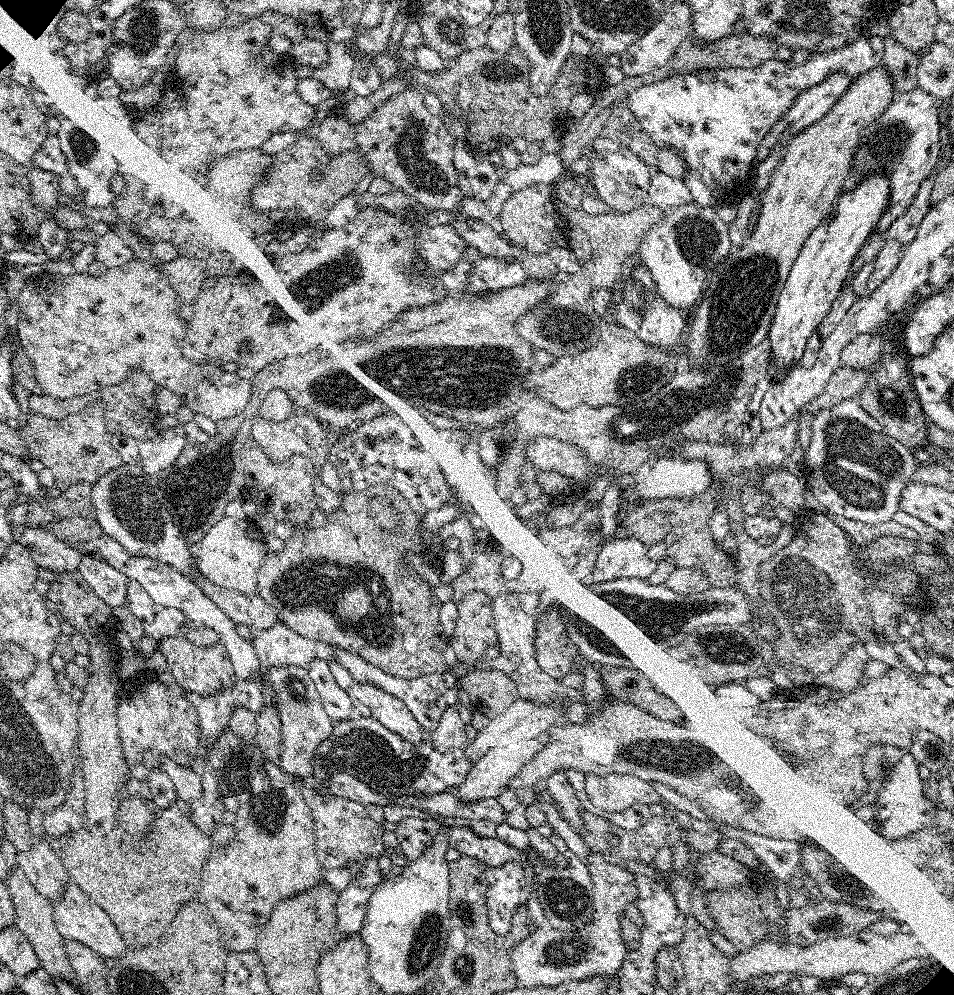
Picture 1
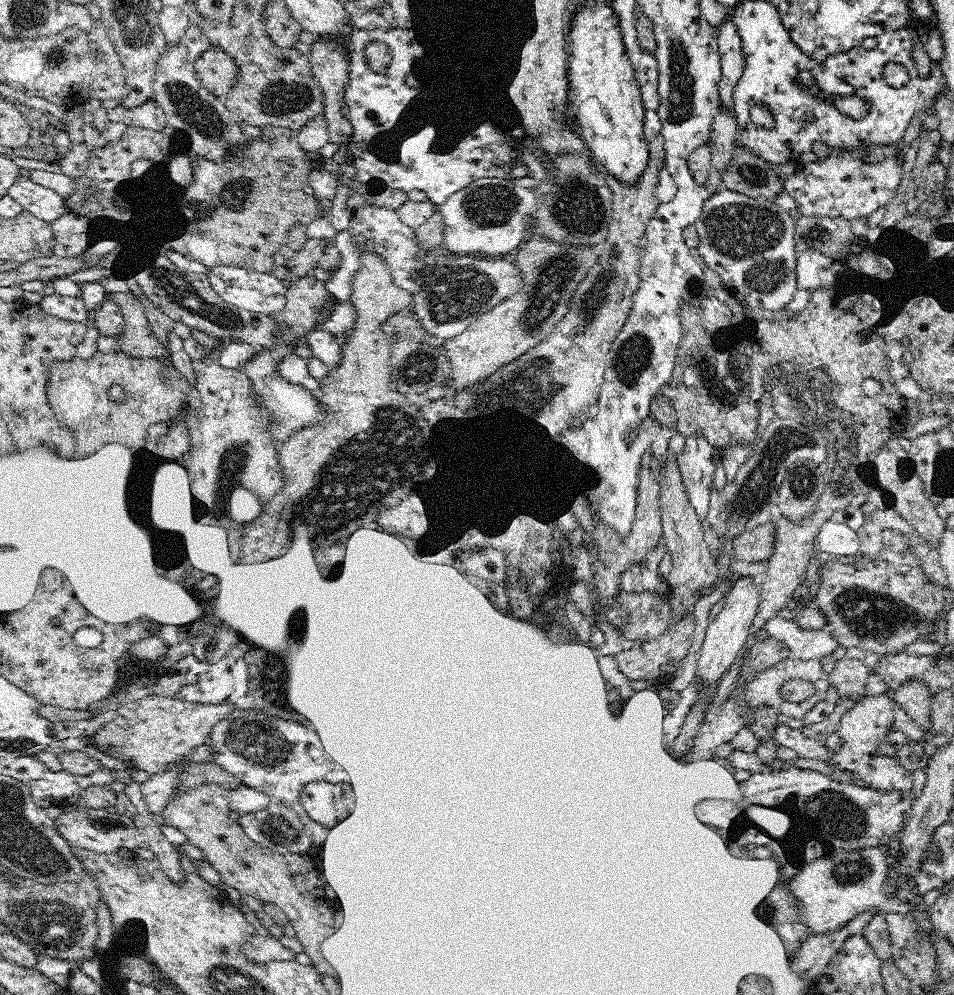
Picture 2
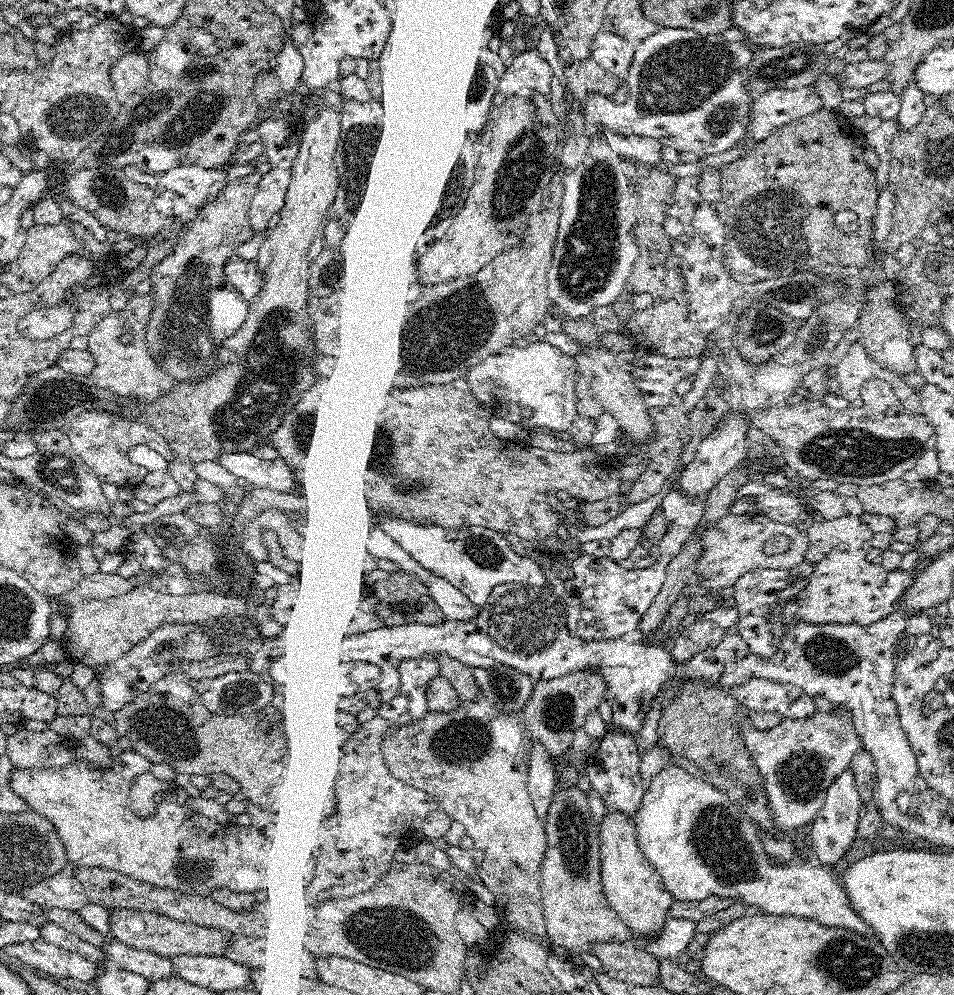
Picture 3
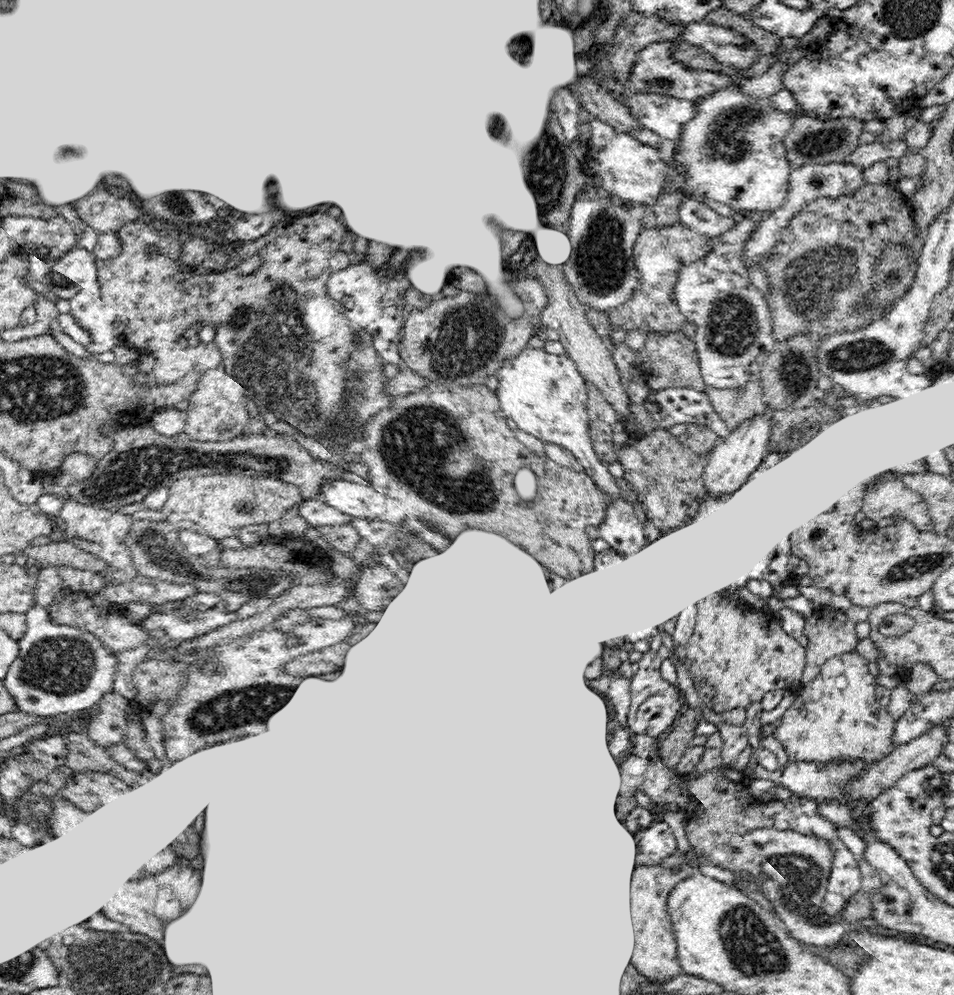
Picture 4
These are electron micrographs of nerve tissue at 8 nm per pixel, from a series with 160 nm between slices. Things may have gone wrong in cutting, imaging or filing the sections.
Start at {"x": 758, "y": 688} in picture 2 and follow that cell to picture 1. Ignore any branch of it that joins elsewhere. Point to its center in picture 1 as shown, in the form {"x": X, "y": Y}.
{"x": 611, "y": 795}

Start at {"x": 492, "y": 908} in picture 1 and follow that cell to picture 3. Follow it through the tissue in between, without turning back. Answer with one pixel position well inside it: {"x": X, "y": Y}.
{"x": 765, "y": 696}

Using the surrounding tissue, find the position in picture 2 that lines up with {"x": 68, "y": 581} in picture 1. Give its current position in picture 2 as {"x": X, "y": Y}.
{"x": 236, "y": 853}

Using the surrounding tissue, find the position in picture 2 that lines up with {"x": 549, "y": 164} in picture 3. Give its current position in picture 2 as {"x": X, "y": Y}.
{"x": 603, "y": 259}

